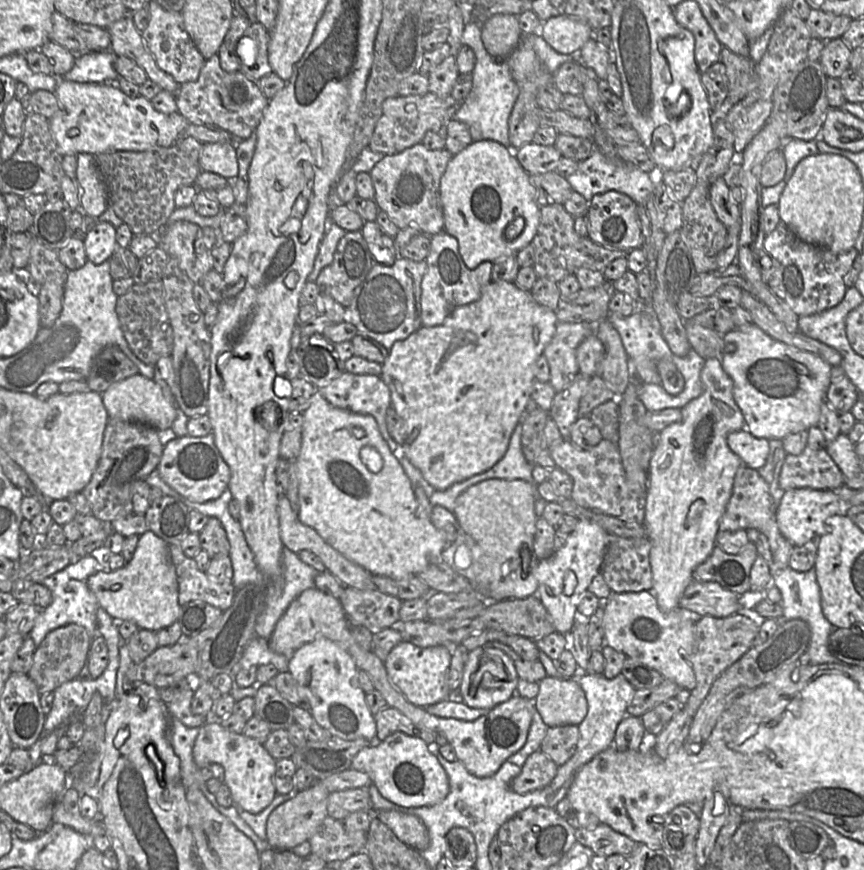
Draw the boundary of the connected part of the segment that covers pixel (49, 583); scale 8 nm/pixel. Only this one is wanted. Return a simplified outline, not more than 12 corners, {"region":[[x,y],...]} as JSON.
{"region":[[92,556],[45,578],[52,602],[29,634],[36,647],[49,632],[83,626],[100,635],[100,605],[87,585],[103,566]]}

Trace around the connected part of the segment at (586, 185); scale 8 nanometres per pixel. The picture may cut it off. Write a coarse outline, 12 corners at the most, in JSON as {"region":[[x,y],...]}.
{"region":[[595,147],[566,178],[588,203],[611,190],[638,206],[654,197],[651,174]]}

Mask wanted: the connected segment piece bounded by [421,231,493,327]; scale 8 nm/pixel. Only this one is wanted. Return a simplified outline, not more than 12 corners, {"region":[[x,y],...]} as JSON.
{"region":[[431,237],[421,321],[439,326],[478,301],[493,263],[468,269],[457,239]]}

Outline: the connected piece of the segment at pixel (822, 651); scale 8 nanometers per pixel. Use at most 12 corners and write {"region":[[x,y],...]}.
{"region":[[746,530],[781,593],[784,620],[811,629],[813,665],[836,663],[828,639],[837,629],[824,616],[816,570],[778,567],[768,538]]}

